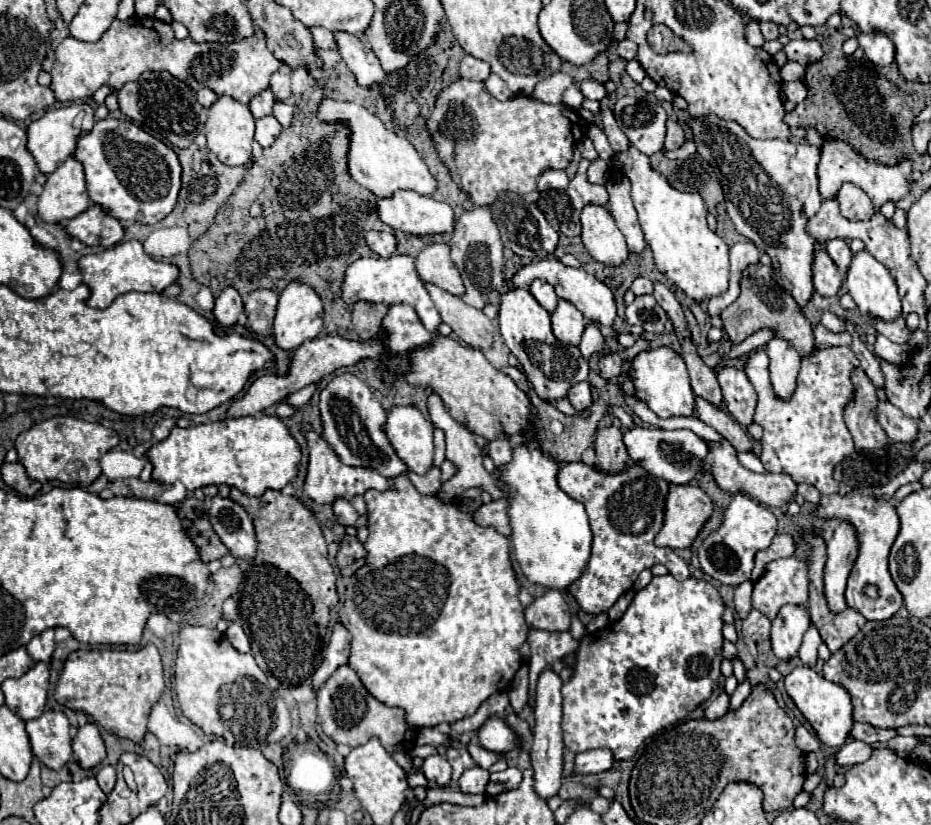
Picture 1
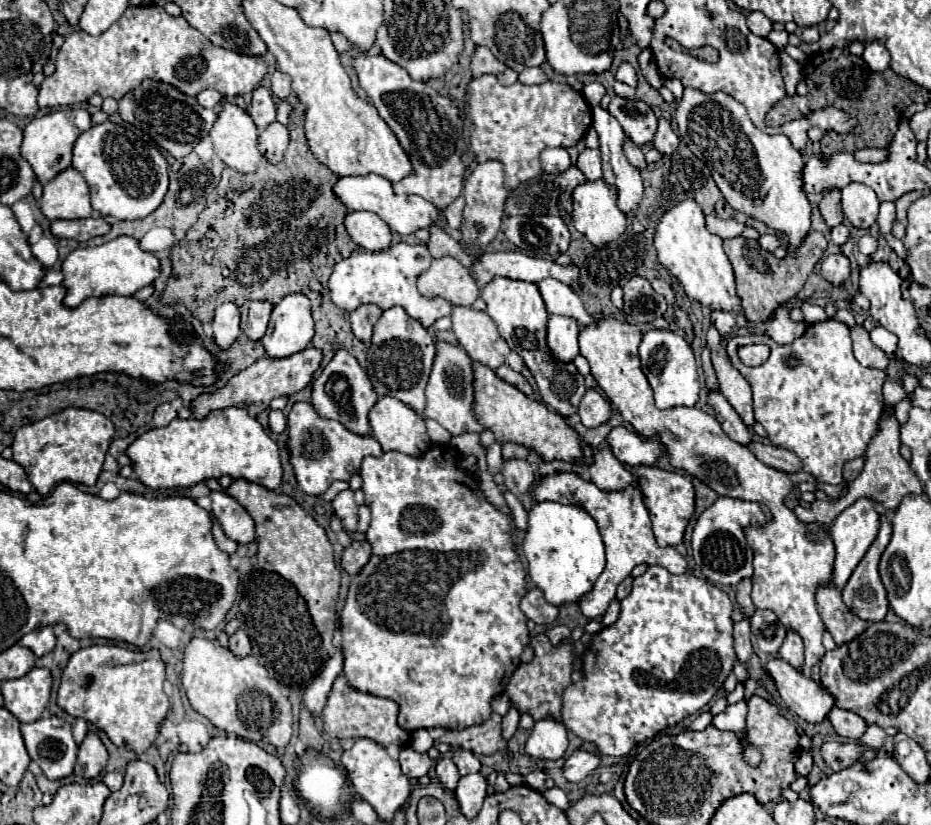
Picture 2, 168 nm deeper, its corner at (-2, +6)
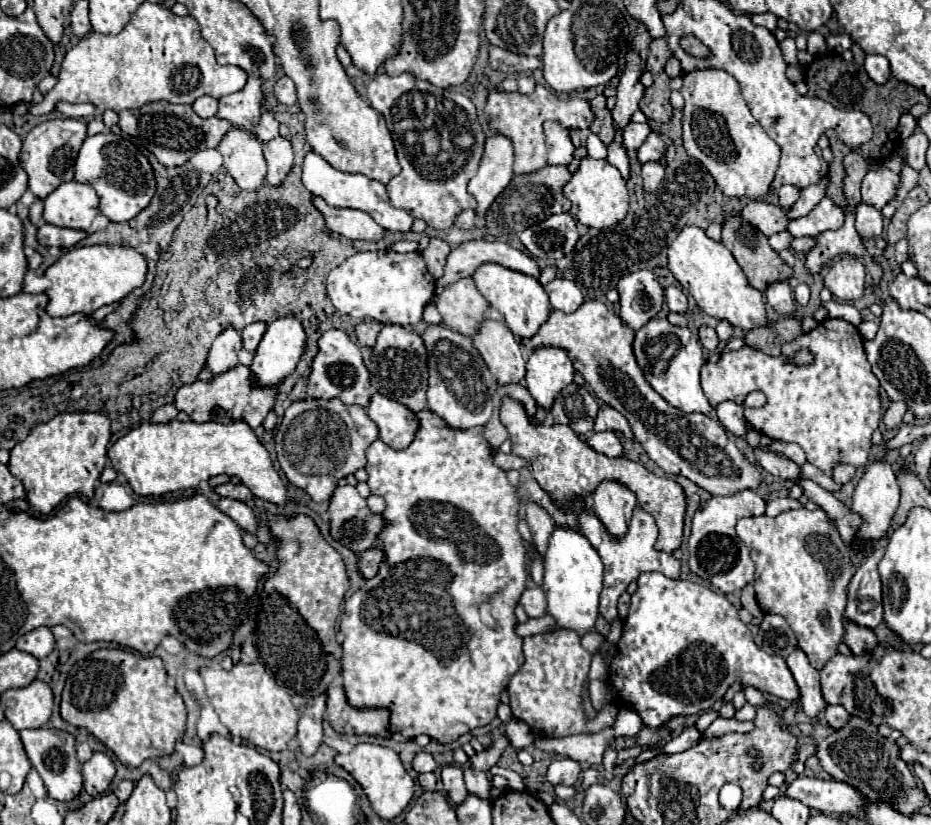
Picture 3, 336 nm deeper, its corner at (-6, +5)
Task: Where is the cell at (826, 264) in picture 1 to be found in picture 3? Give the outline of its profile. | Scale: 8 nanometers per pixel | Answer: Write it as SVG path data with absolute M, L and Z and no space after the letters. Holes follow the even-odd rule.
M841 256L825 276L825 288L841 300L857 300L865 290L865 268L855 256Z

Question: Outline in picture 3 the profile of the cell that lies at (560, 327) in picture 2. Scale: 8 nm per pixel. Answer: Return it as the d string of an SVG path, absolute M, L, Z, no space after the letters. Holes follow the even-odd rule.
M539 346L527 360L525 384L537 400L537 406L551 406L555 394L559 394L563 386L571 384L573 376L575 368L565 348Z

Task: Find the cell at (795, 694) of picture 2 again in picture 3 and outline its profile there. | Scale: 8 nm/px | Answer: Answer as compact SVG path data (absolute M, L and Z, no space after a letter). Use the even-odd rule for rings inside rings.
M643 572L637 584L639 588L631 598L629 614L623 622L623 634L615 644L615 650L611 648L605 656L609 670L607 686L617 708L633 708L643 726L659 728L671 718L709 710L737 680L741 680L743 686L755 686L761 692L789 700L793 710L801 708L799 686L785 660L781 656L769 656L757 648L749 628L739 620L737 608L723 594L691 580L671 580L661 572Z

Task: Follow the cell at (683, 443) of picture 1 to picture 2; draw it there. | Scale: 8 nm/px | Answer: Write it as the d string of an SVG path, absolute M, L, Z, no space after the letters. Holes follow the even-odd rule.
M613 427L605 441L613 455L627 465L653 465L663 455L663 447L657 441L643 439L627 427Z

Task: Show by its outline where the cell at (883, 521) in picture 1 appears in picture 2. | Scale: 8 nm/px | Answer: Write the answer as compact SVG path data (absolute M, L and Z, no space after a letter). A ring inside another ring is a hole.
M881 515L881 529L861 563L855 567L847 585L841 591L843 603L859 617L869 623L881 621L889 611L889 601L885 587L879 577L879 559L891 539L891 523L885 515Z

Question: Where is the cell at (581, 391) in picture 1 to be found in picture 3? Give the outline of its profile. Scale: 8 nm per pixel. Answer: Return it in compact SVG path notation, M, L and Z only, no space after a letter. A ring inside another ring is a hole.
M605 406L605 408L599 408L599 414L595 418L595 426L593 426L593 432L603 432L603 430L619 430L625 438L633 438L633 432L629 428L629 422L627 418L617 412L615 408L611 406Z

